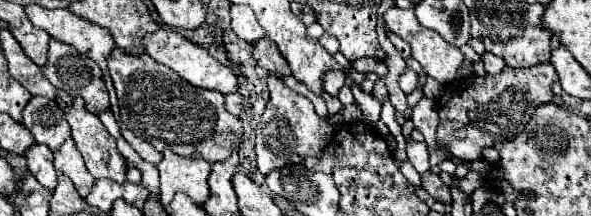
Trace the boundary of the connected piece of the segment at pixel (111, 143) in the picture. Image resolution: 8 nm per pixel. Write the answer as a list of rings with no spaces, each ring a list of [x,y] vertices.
[[[80,96],[74,98],[74,104],[70,108],[66,108],[66,120],[72,128],[72,140],[76,142],[78,150],[84,156],[86,168],[94,178],[110,178],[114,182],[124,184],[126,182],[126,170],[128,170],[128,162],[126,158],[120,154],[120,150],[116,148],[116,140],[108,134],[108,130],[104,128],[104,124],[100,122],[98,116],[90,114],[82,102]]]

